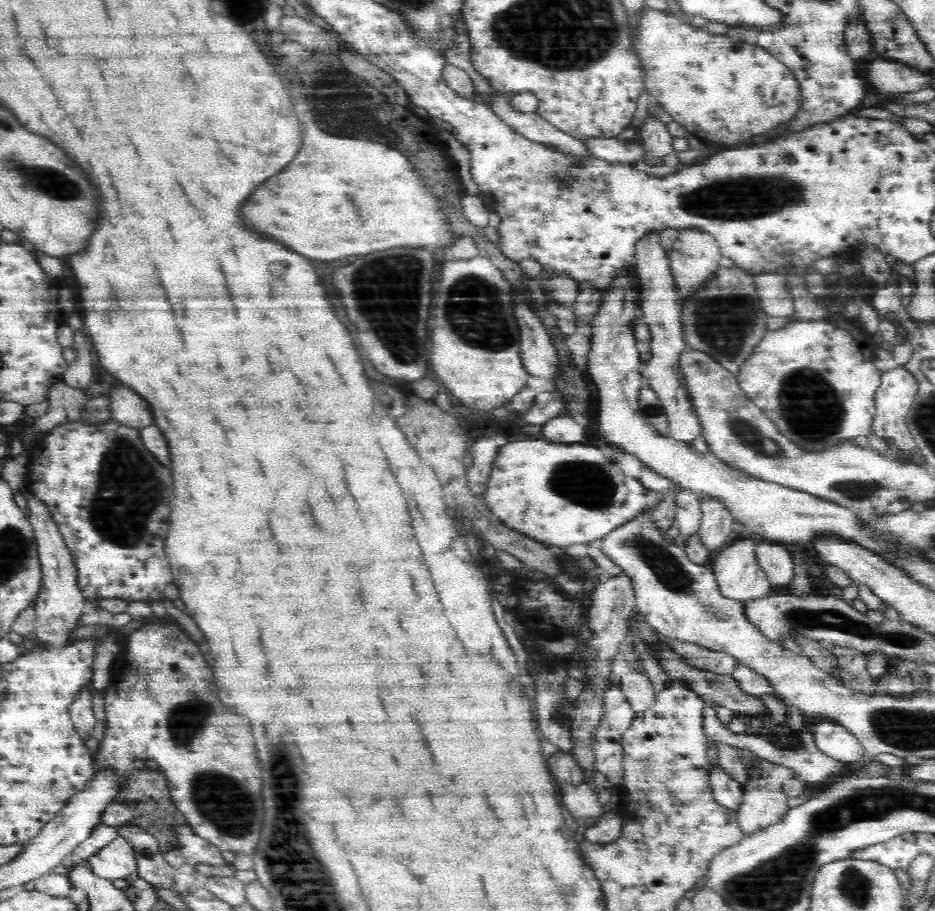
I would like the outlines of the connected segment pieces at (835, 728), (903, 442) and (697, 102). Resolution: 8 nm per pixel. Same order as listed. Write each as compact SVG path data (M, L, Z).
M836 722L815 726L815 743L825 755L841 763L858 763L867 754L866 747L848 729Z
M904 366L893 370L882 371L880 376L880 386L876 388L874 394L875 417L871 426L871 434L882 438L886 443L894 444L898 450L904 453L916 454L919 450L918 443L908 433L906 427L906 415L914 402L918 388L917 380Z
M652 9L647 10L636 27L633 47L640 61L646 92L702 144L707 142L728 148L752 136L776 133L801 109L804 96L792 69L760 45L744 42L740 46L734 38L724 38L706 29L693 27L683 16Z

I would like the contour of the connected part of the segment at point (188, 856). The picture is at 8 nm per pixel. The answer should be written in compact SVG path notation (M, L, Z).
M181 823L181 825L176 825L176 828L176 836L179 839L178 849L185 858L186 864L187 862L196 862L196 860L214 866L227 864L221 856L221 850L197 836L188 824Z

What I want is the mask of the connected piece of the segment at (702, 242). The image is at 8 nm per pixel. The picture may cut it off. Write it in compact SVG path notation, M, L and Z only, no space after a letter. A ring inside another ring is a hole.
M695 226L676 231L677 240L668 257L678 291L681 297L688 297L700 287L702 280L715 273L722 256L715 236L709 232Z

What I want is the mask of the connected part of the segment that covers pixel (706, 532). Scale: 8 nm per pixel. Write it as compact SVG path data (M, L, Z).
M699 493L698 498L701 510L701 539L711 550L720 549L733 538L732 523L735 518L721 498Z

